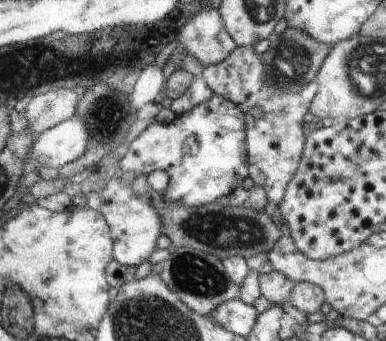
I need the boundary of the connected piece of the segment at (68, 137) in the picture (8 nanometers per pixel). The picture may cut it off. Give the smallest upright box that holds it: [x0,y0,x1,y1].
[29,114,90,168]

